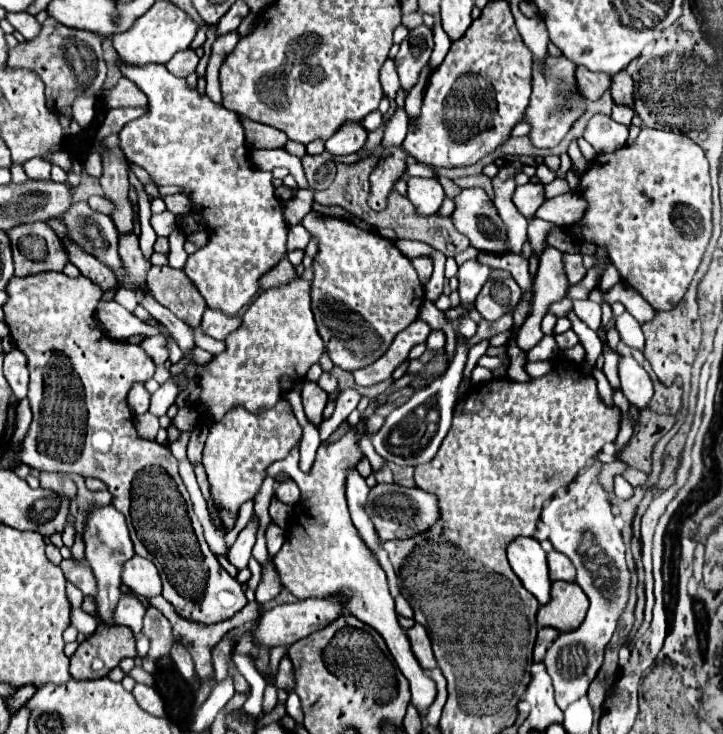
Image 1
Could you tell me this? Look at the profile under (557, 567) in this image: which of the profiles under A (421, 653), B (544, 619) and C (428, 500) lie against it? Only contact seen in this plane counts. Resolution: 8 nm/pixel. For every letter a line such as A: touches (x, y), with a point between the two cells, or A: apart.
A: apart
B: touches (564, 580)
C: apart

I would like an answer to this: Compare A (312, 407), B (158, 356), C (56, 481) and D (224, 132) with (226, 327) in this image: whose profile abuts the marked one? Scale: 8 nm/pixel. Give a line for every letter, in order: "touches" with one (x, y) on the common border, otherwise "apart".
A: apart
B: apart
C: apart
D: touches (221, 312)

